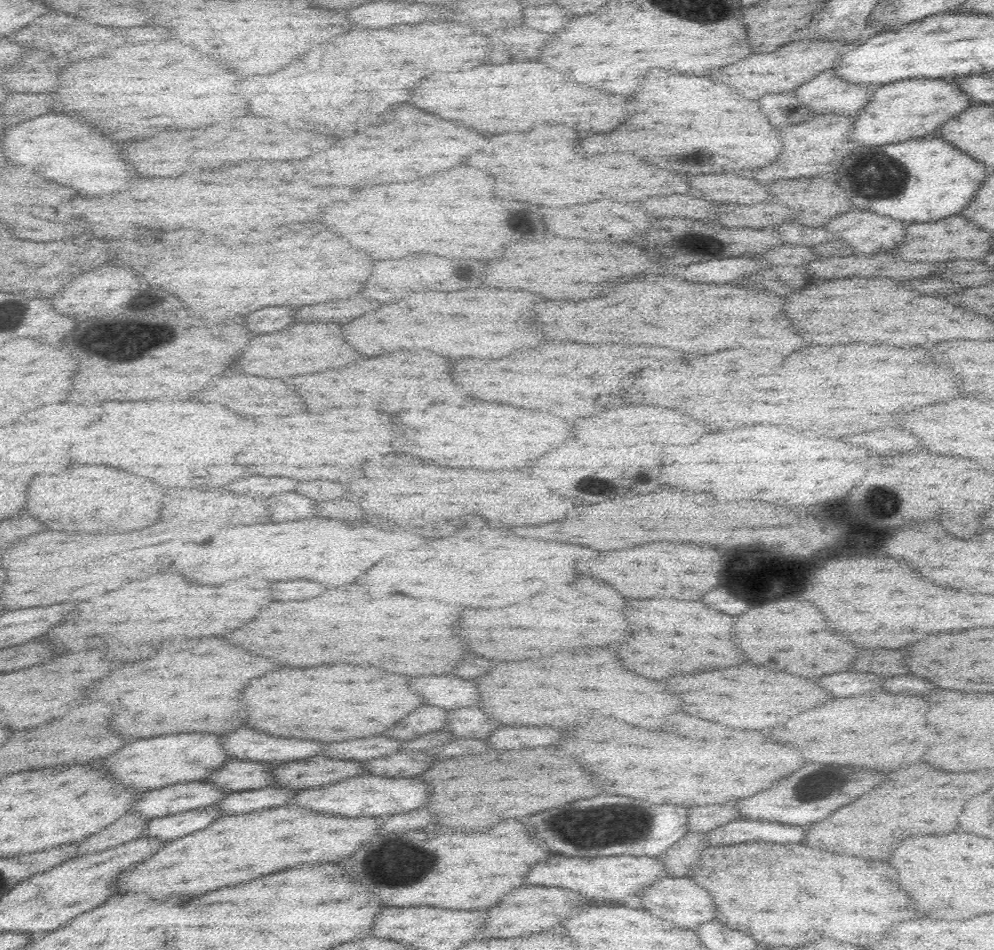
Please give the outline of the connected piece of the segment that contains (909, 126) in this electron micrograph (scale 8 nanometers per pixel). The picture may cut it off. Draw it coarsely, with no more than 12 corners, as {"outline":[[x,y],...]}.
{"outline":[[944,79],[886,84],[852,140],[884,146],[934,134],[972,102]]}

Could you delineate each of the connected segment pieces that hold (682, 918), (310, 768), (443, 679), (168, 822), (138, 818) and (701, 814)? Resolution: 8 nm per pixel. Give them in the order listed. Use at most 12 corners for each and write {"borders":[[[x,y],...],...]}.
{"borders":[[[690,878],[658,880],[642,908],[680,928],[712,922],[712,896]],[[320,755],[276,763],[276,786],[300,791],[366,775],[364,763]],[[414,678],[412,688],[432,706],[450,710],[478,704],[474,680]],[[214,806],[158,818],[148,836],[164,840],[198,832],[226,814]],[[132,812],[80,842],[80,854],[144,836],[152,818]],[[734,802],[690,808],[690,831],[710,832],[742,820]]]}

